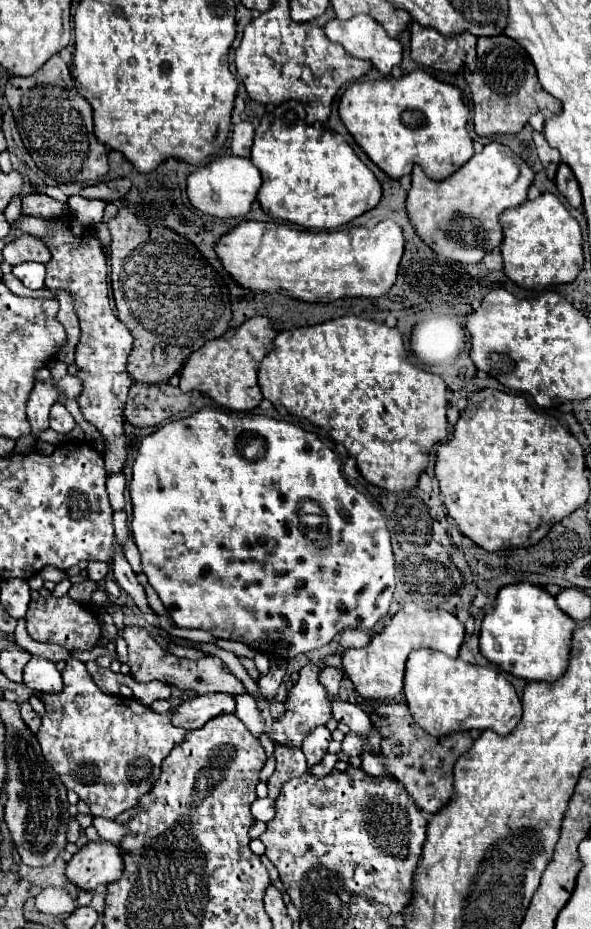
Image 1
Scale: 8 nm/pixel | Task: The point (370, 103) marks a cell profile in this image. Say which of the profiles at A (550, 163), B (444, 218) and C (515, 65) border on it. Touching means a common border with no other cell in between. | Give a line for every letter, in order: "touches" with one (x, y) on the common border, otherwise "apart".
A: apart
B: touches (432, 178)
C: touches (471, 115)

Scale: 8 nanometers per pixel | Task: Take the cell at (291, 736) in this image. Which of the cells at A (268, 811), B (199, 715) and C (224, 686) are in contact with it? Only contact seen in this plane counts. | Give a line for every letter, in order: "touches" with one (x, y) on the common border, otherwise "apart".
A: apart
B: apart
C: apart

